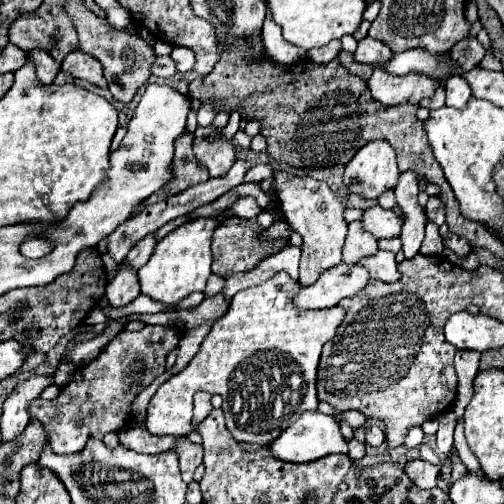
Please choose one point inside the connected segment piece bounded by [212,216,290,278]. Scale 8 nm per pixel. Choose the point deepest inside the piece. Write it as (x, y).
(238, 240)

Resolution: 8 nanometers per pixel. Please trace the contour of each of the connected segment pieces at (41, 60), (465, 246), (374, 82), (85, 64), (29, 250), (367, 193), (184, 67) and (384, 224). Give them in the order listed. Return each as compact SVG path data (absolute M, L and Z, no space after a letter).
M32 50L30 60L34 62L38 80L42 84L52 84L52 80L56 78L56 74L60 70L60 64L56 60L52 60L52 56L48 56L48 52L44 52L44 50Z
M452 232L444 238L444 246L450 248L452 252L456 252L458 256L468 256L468 254L472 252L468 240L464 240L462 236L456 236L456 234L452 234Z
M376 66L368 88L374 100L384 106L398 106L430 98L436 90L436 82L430 76L418 76L416 72L412 72L412 76L392 76L382 66Z
M74 50L66 56L66 60L62 62L62 70L72 74L74 78L80 78L80 80L86 80L86 82L92 82L96 84L98 88L106 88L106 80L102 76L102 64L96 62L90 54L86 56L84 52L80 50Z
M28 236L21 244L20 251L27 258L38 259L52 252L52 248L54 248L52 242L40 236Z
M374 140L360 148L344 172L348 190L362 194L364 198L378 198L386 190L396 188L398 178L396 152L384 140Z
M174 48L170 56L172 56L178 72L192 70L192 66L194 66L194 52L192 50L188 50L188 48Z
M372 206L372 208L364 210L360 222L376 238L400 236L400 228L402 228L400 216L394 210L384 210L380 206Z

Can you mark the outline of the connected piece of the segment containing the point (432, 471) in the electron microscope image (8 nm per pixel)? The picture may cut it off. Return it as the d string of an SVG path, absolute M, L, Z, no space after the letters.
M416 459L406 465L405 472L419 488L432 490L436 486L436 478L440 474L440 468L430 462Z

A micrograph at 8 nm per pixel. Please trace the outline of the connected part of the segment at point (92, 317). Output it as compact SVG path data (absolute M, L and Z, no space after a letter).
M96 308L96 310L92 310L90 314L88 314L88 318L84 320L84 324L90 324L90 326L100 326L100 324L109 324L112 322L108 319L108 316L100 310L100 308Z

